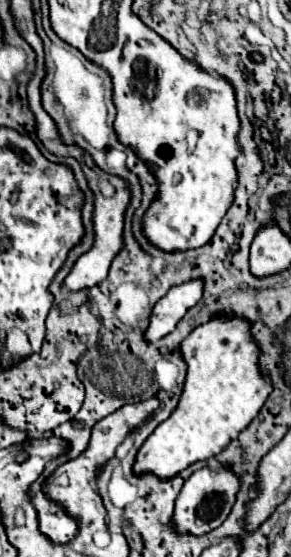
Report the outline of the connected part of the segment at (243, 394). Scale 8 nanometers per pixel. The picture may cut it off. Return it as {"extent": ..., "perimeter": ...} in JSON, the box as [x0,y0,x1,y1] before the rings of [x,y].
{"extent":[132,319,272,481],"perimeter":[[[212,319],[212,323],[196,327],[196,331],[182,341],[180,355],[188,365],[180,401],[172,415],[162,421],[138,449],[132,467],[134,475],[150,473],[168,481],[192,463],[218,455],[248,427],[272,391],[270,383],[260,375],[256,343],[252,343],[244,319]]]}

